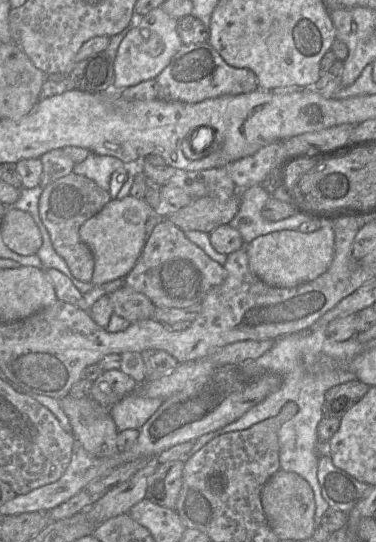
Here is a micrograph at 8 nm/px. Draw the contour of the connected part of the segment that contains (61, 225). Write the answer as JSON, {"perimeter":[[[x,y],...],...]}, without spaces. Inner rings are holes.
{"perimeter":[[[73,172],[48,184],[40,196],[39,215],[50,235],[52,246],[64,259],[72,275],[82,282],[91,282],[94,257],[90,248],[80,238],[79,229],[111,199],[109,192],[93,180]]]}

